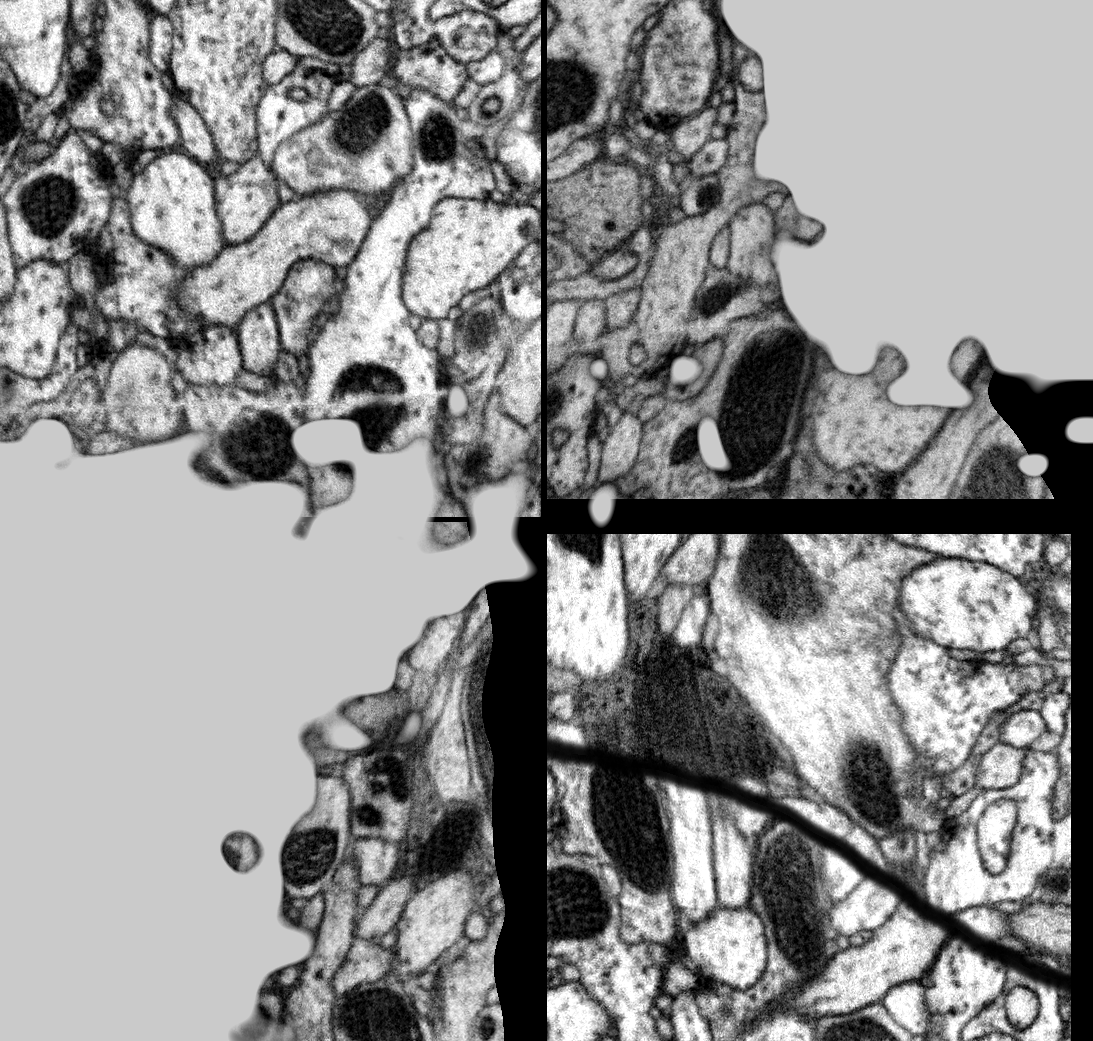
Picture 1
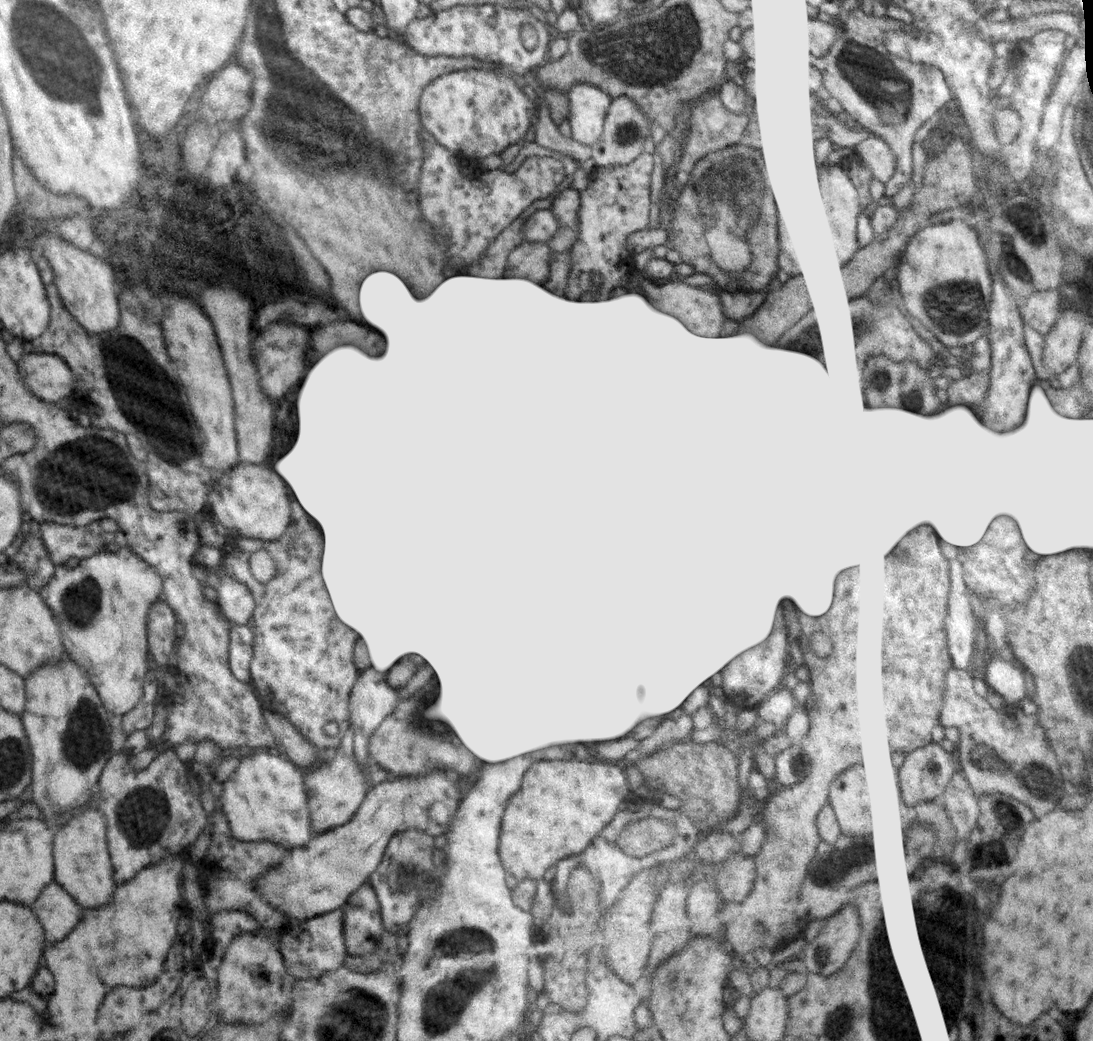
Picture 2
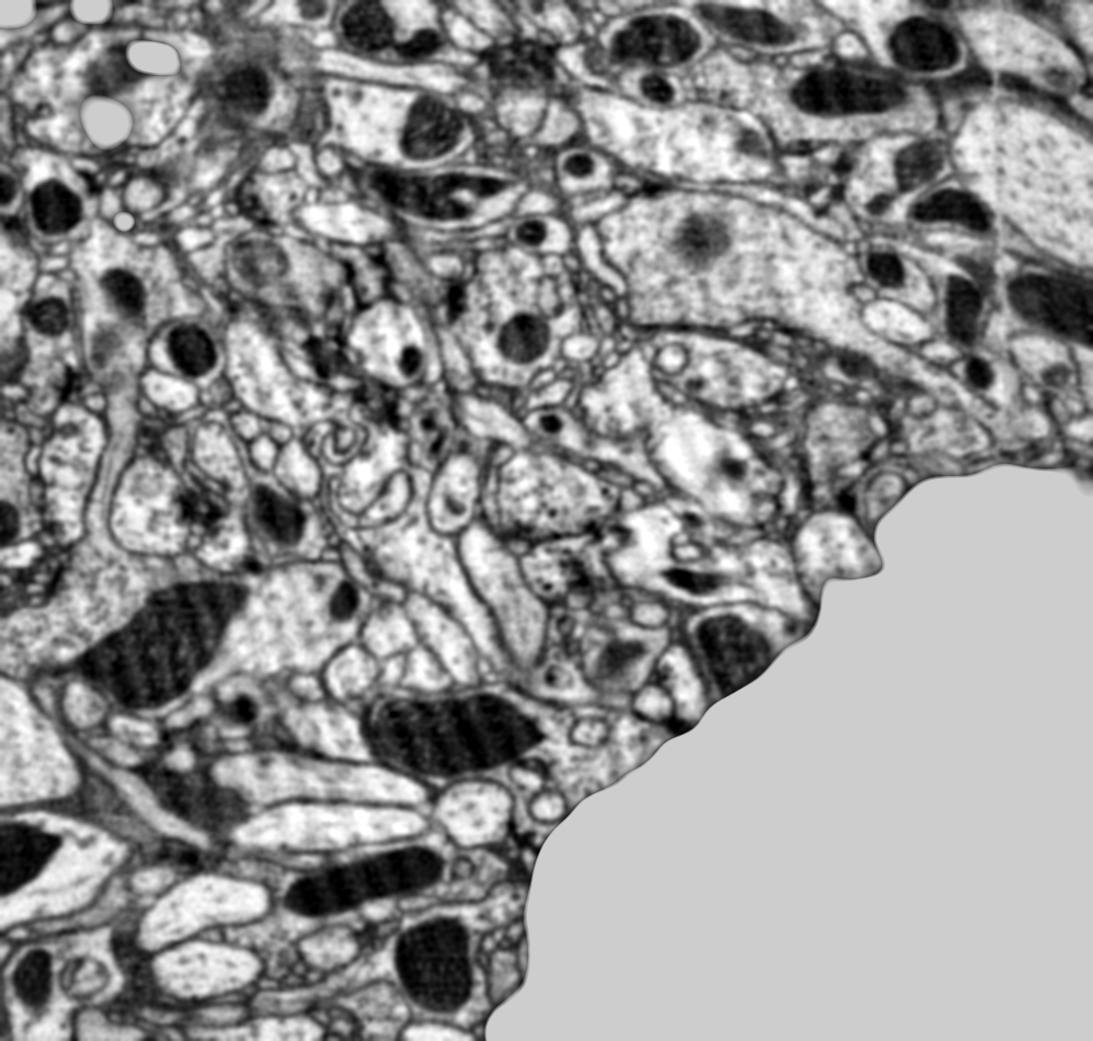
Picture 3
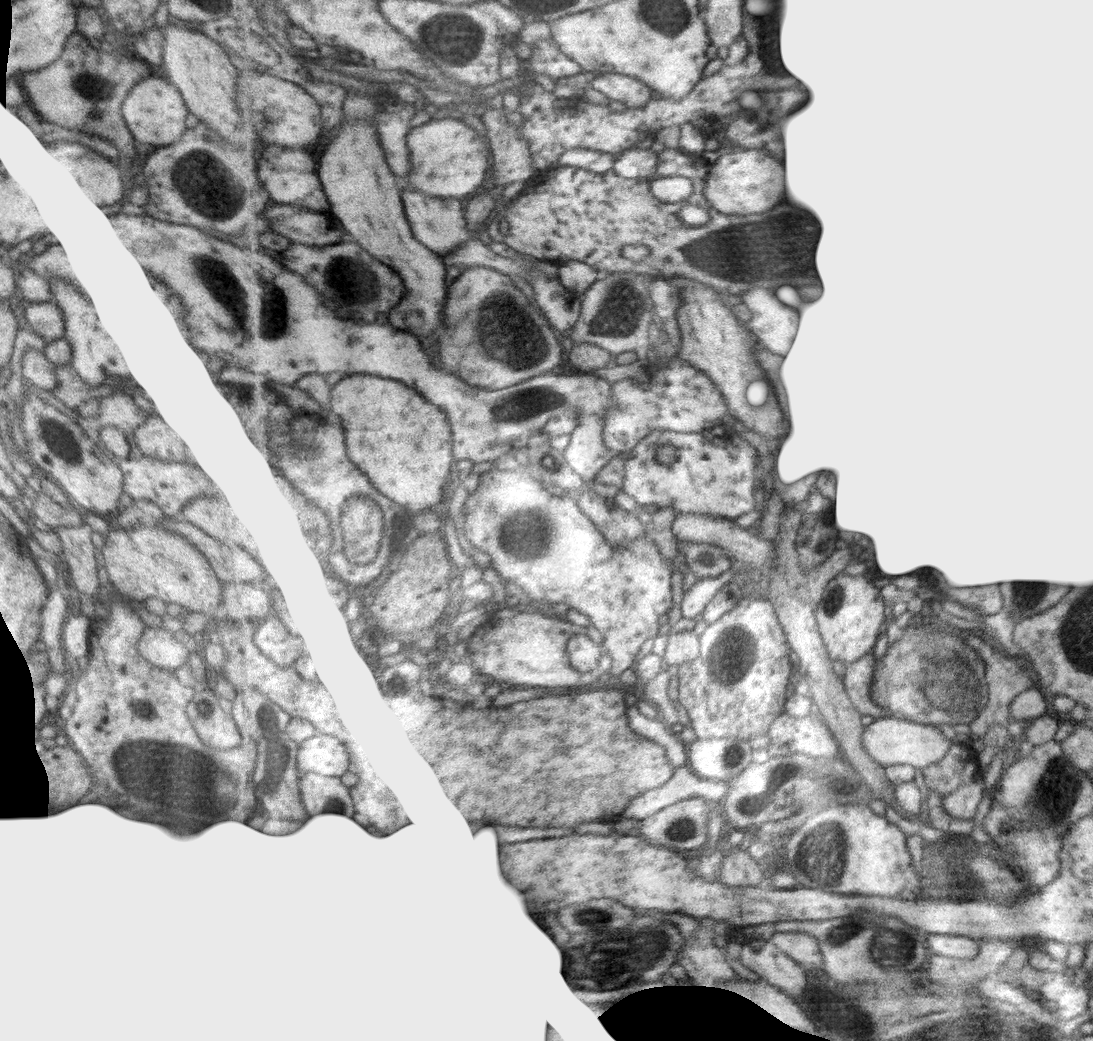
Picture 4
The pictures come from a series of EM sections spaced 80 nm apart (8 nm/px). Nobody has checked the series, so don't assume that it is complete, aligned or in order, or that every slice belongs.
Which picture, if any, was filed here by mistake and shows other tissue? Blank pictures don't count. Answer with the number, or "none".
none

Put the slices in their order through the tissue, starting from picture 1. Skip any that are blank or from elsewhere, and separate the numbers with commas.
1, 2, 4, 3

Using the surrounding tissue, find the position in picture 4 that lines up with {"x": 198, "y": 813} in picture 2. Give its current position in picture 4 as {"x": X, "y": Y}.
{"x": 441, "y": 95}

